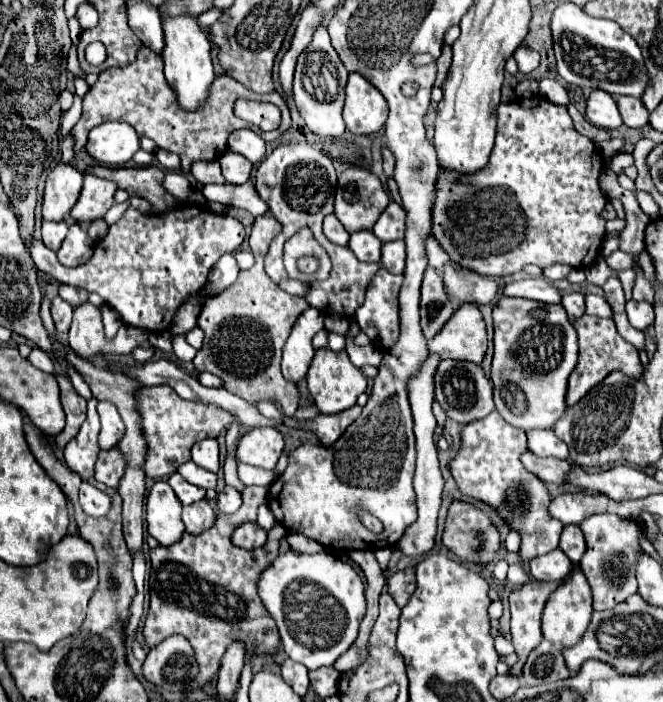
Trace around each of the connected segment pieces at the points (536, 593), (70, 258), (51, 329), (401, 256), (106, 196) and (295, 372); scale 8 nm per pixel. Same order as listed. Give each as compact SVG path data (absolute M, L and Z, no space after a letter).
M528 581L526 585L518 587L516 591L510 593L510 633L512 633L512 643L514 649L520 657L516 665L512 665L510 673L520 673L524 659L532 649L536 649L542 641L542 631L540 631L540 617L544 603L548 601L550 593L556 591L564 581L556 583L546 583L546 581Z
M78 223L70 225L66 239L62 241L62 247L58 249L58 259L66 267L76 267L86 263L92 257L94 243L86 235L86 229Z
M45 296L42 300L40 315L44 323L44 326L46 327L50 335L50 339L52 339L52 342L54 342L56 341L56 329L51 317L50 306L51 306L51 300L47 296Z
M390 241L382 245L382 267L388 269L394 275L404 273L404 261L406 261L406 245L404 241Z
M84 175L84 185L78 203L72 209L72 217L88 225L94 219L102 219L104 213L114 205L114 191L118 185L110 179L100 179L96 175Z
M308 307L304 315L300 315L298 321L294 323L282 355L282 373L288 381L298 383L306 377L314 357L314 351L308 353L308 345L312 347L312 337L322 327L324 327L324 315L314 307Z

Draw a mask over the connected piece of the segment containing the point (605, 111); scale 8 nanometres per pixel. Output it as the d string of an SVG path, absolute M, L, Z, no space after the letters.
M596 89L588 97L586 105L586 117L592 125L600 129L618 129L622 125L622 117L618 113L618 105L612 99L612 95L604 93L602 89Z

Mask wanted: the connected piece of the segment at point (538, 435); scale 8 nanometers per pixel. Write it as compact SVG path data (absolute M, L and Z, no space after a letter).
M534 429L528 435L528 449L536 457L556 457L556 459L568 459L568 447L564 441L560 441L554 431L550 429Z

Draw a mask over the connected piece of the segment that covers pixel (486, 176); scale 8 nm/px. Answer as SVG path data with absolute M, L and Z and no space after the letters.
M544 97L518 99L500 105L496 145L490 163L472 177L452 177L452 173L440 169L436 213L432 213L432 235L452 261L488 277L512 275L522 271L528 263L534 263L540 269L554 263L584 269L598 257L606 233L602 209L608 199L598 185L604 167L604 159L596 145L572 127L566 107L554 105Z

